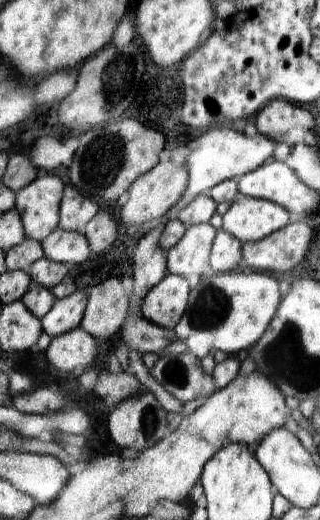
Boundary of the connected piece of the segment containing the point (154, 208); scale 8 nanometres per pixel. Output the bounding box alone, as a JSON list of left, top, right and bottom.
[121,161,190,227]

